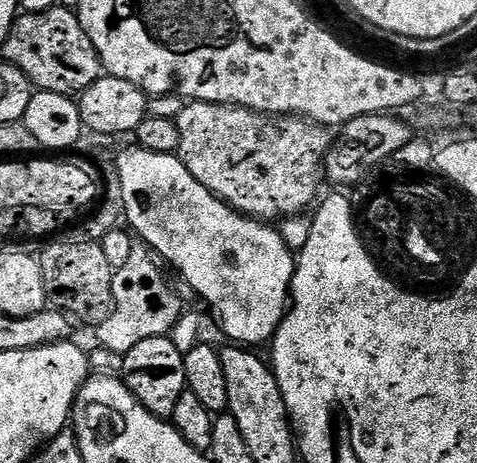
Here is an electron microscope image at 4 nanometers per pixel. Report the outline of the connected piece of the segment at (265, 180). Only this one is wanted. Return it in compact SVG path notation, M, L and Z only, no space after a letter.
M194 101L185 106L180 114L175 114L174 120L181 142L186 143L186 149L188 145L186 164L190 175L194 175L202 187L209 189L230 208L272 223L277 219L303 214L304 208L317 200L316 188L320 185L320 173L322 177L322 166L330 148L329 130L325 126L302 117L255 113L253 109L240 109L237 105Z

